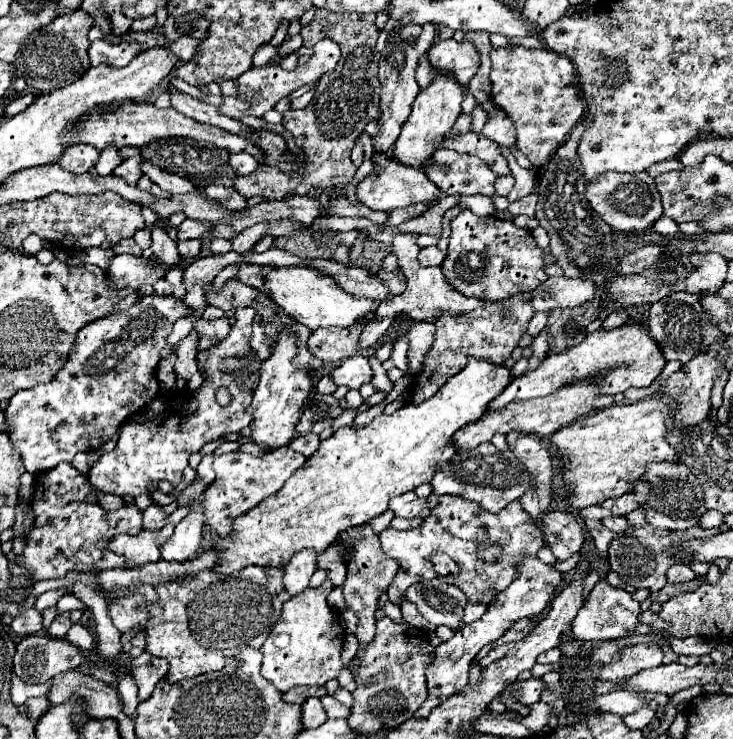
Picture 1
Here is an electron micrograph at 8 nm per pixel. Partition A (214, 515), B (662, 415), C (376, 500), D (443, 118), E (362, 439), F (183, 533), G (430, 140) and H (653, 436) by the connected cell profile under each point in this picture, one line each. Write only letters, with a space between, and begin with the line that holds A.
A
B H
C E
D G
F

